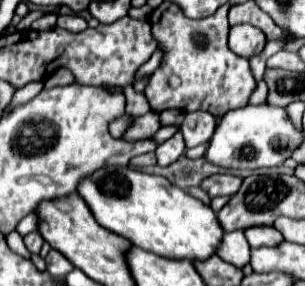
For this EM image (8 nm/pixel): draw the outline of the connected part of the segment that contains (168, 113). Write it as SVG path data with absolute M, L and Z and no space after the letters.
M164 110L158 114L162 126L182 126L184 122L184 112L180 110Z

